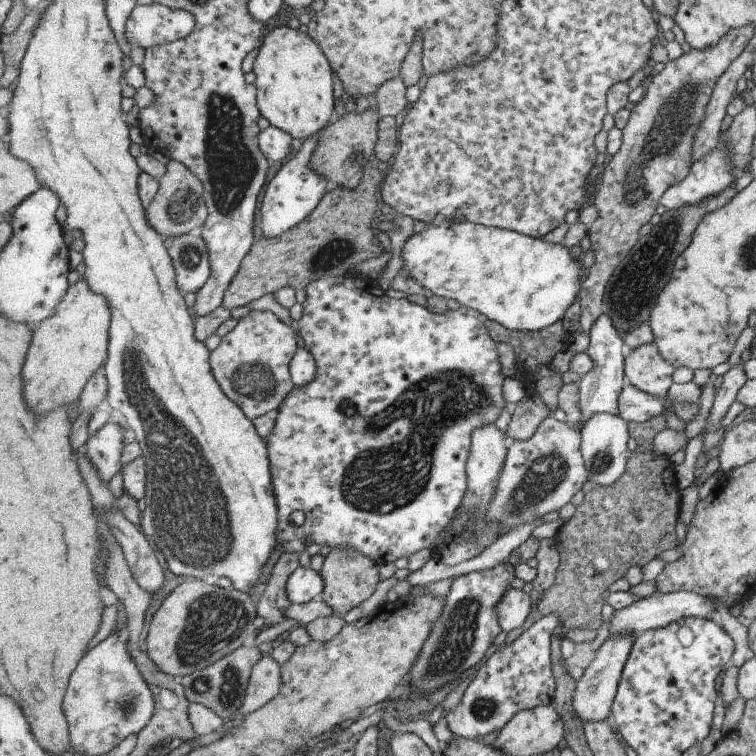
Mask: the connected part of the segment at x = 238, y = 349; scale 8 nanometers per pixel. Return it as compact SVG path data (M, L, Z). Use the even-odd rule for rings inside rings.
M256 309L242 319L232 332L223 336L222 344L213 351L211 363L214 374L226 394L241 405L245 413L255 421L259 416L280 410L288 395L297 388L291 364L300 346L302 346L300 334L296 333L292 325L284 324L272 311Z

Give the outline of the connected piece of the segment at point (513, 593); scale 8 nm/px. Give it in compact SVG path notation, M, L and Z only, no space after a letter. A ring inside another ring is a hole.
M510 587L508 592L503 596L503 601L499 602L499 619L505 632L520 628L528 622L528 616L532 612L533 596L526 590Z

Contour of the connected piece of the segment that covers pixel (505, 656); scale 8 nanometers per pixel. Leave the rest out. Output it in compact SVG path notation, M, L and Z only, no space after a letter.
M557 612L539 616L539 619L525 630L518 640L509 645L505 644L505 647L502 646L490 654L481 666L477 677L465 690L462 702L448 715L449 728L454 736L470 740L480 739L508 726L519 712L537 709L553 702L558 684L556 684L554 668L552 668L552 635L554 635L554 628L560 625L559 620L560 614Z

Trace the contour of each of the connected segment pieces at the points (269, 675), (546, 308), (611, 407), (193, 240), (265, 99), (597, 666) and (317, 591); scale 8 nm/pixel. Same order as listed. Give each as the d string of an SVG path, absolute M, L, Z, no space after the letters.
M273 655L264 657L252 670L250 688L244 704L240 707L240 716L249 715L261 709L279 694L283 685L283 664Z
M472 221L467 222L451 222L448 225L431 225L429 229L414 234L405 242L403 246L402 260L405 263L404 268L407 269L410 275L420 281L433 294L442 296L445 300L457 300L462 306L470 307L482 312L493 321L503 324L506 328L515 331L541 331L549 326L560 322L568 308L576 302L576 298L580 296L583 287L583 281L580 276L588 278L589 269L582 268L577 260L572 258L574 250L564 248L563 244L552 244L543 239L537 239L510 229L501 229L498 227L487 227L486 225L474 224Z
M603 312L591 330L591 345L588 352L596 361L596 366L591 373L583 377L581 385L581 405L583 408L583 423L586 424L596 413L603 412L613 415L620 415L617 407L617 398L620 389L623 387L625 378L625 358L622 354L624 340L617 331L612 317Z
M201 232L168 238L169 253L177 268L178 282L184 293L198 294L213 273L211 250Z
M284 25L267 31L254 63L259 105L274 127L306 140L336 119L335 70L322 45L308 32Z
M612 633L612 636L609 636L602 645L598 660L586 670L585 675L578 683L573 698L573 708L582 723L600 722L610 718L619 680L635 636L633 633L630 635L614 635Z
M300 567L288 583L289 597L296 604L312 603L317 596L324 594L325 577L321 572L316 572L310 567Z

